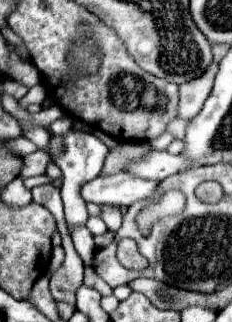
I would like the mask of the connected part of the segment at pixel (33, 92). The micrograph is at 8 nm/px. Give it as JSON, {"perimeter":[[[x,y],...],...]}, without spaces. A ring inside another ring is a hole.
{"perimeter":[[[41,83],[30,88],[28,93],[18,101],[20,107],[26,109],[30,104],[42,104],[47,97],[46,89]]]}

